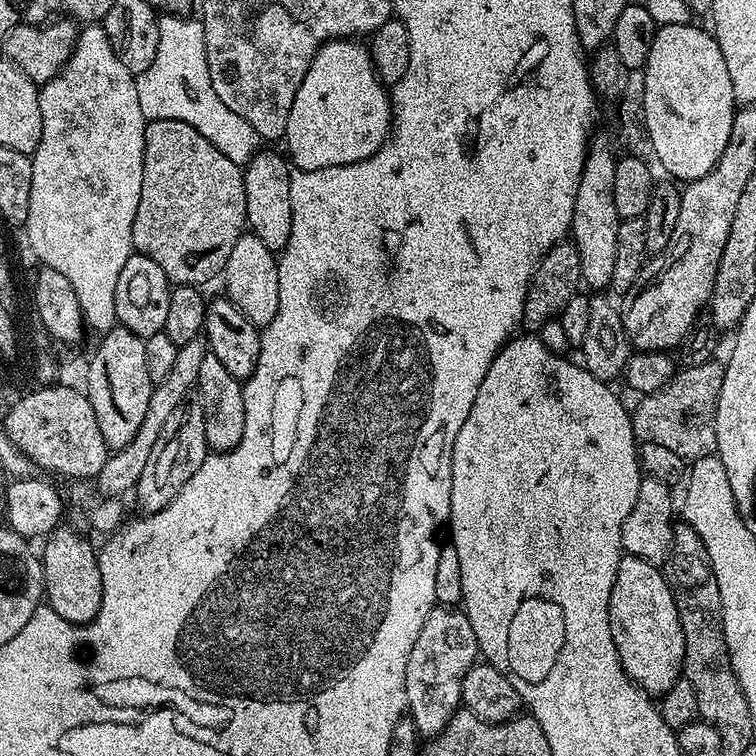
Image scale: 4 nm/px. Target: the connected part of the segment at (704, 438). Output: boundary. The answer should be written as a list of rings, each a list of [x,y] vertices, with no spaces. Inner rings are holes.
[[[713,358],[702,362],[702,366],[690,366],[689,368],[681,367],[676,375],[659,388],[657,392],[650,392],[639,397],[640,400],[636,404],[636,409],[631,409],[632,429],[636,435],[637,441],[640,442],[658,442],[658,446],[666,446],[674,454],[678,454],[678,458],[682,458],[685,462],[695,462],[701,460],[704,456],[713,455],[716,451],[716,411],[718,410],[718,394],[722,390],[722,378],[724,377],[724,364],[719,359]]]

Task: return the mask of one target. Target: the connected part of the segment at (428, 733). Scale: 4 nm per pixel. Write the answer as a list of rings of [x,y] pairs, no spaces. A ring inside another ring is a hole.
[[[437,606],[426,618],[410,662],[406,662],[407,711],[421,737],[431,738],[441,732],[461,707],[462,678],[477,663],[480,647],[474,638],[470,618],[456,606]]]

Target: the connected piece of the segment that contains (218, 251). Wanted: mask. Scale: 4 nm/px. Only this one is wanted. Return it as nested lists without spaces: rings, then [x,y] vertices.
[[[150,120],[145,123],[142,194],[138,198],[138,210],[134,214],[134,226],[132,227],[132,246],[139,255],[154,258],[154,262],[158,262],[158,266],[162,266],[162,274],[166,274],[166,278],[173,285],[195,284],[204,286],[207,280],[212,280],[215,276],[217,279],[223,273],[226,262],[230,258],[230,250],[234,250],[238,238],[245,235],[247,222],[246,186],[244,185],[244,174],[241,165],[230,162],[230,158],[226,158],[226,154],[222,154],[222,150],[218,150],[213,144],[206,142],[206,138],[202,138],[202,134],[198,134],[198,130],[194,130],[194,126],[190,126],[186,122]]]

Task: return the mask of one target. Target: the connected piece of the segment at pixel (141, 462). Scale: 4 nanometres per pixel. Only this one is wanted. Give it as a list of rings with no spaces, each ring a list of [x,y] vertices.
[[[197,338],[179,345],[177,350],[177,360],[165,380],[157,383],[150,394],[150,406],[146,406],[146,418],[142,418],[142,426],[138,426],[138,434],[126,442],[124,448],[117,448],[106,458],[106,466],[98,470],[94,478],[95,491],[105,498],[118,498],[123,492],[131,493],[136,487],[138,478],[145,469],[149,455],[154,450],[154,442],[158,442],[158,434],[162,434],[162,426],[166,426],[166,418],[178,410],[178,406],[189,399],[190,393],[196,387],[198,369],[202,366],[202,358],[209,355],[207,343],[203,339]]]

